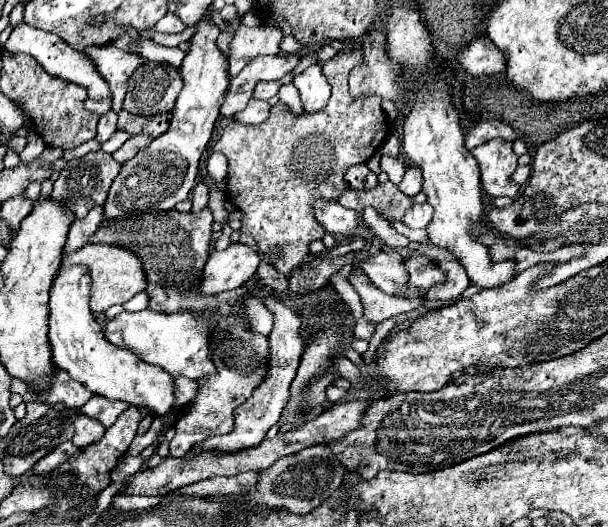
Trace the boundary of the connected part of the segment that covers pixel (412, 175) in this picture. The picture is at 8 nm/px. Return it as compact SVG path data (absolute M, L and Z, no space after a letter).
M417 166L407 168L407 172L399 184L399 190L405 192L407 196L415 196L421 192L421 170Z

